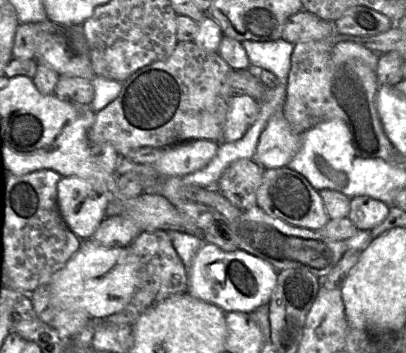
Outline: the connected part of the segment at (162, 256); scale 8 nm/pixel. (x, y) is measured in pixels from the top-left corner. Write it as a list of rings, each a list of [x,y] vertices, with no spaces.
[[[162,229],[142,231],[129,247],[137,255],[142,265],[141,286],[122,311],[100,321],[132,326],[140,315],[153,305],[170,296],[187,292],[187,268],[179,258],[167,231]]]

